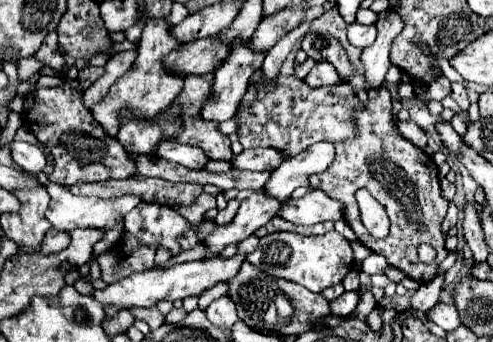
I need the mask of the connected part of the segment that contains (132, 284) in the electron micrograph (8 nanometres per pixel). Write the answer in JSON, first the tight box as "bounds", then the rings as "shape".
{"bounds":[90,255,244,309],"shape":[[[234,255],[230,259],[222,259],[222,257],[214,257],[208,261],[190,261],[190,263],[182,263],[170,269],[150,269],[150,271],[142,271],[142,273],[134,273],[122,281],[110,283],[104,289],[94,289],[90,295],[100,303],[100,305],[114,305],[118,309],[134,309],[134,307],[150,307],[156,305],[162,299],[184,299],[190,295],[202,295],[206,289],[210,289],[212,285],[226,281],[230,277],[234,277],[242,265],[244,257],[242,255]]]}

